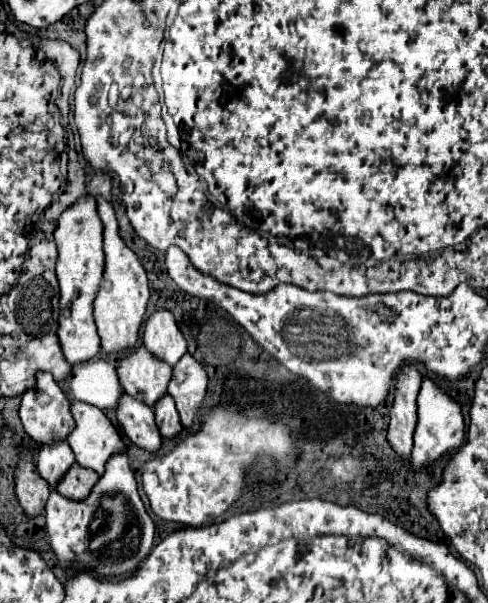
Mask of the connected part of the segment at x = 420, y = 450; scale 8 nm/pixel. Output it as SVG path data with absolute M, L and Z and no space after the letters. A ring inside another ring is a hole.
M430 377L422 379L422 389L418 395L418 423L414 433L414 449L412 449L412 465L422 467L436 461L446 451L454 451L464 443L464 419L460 405Z

